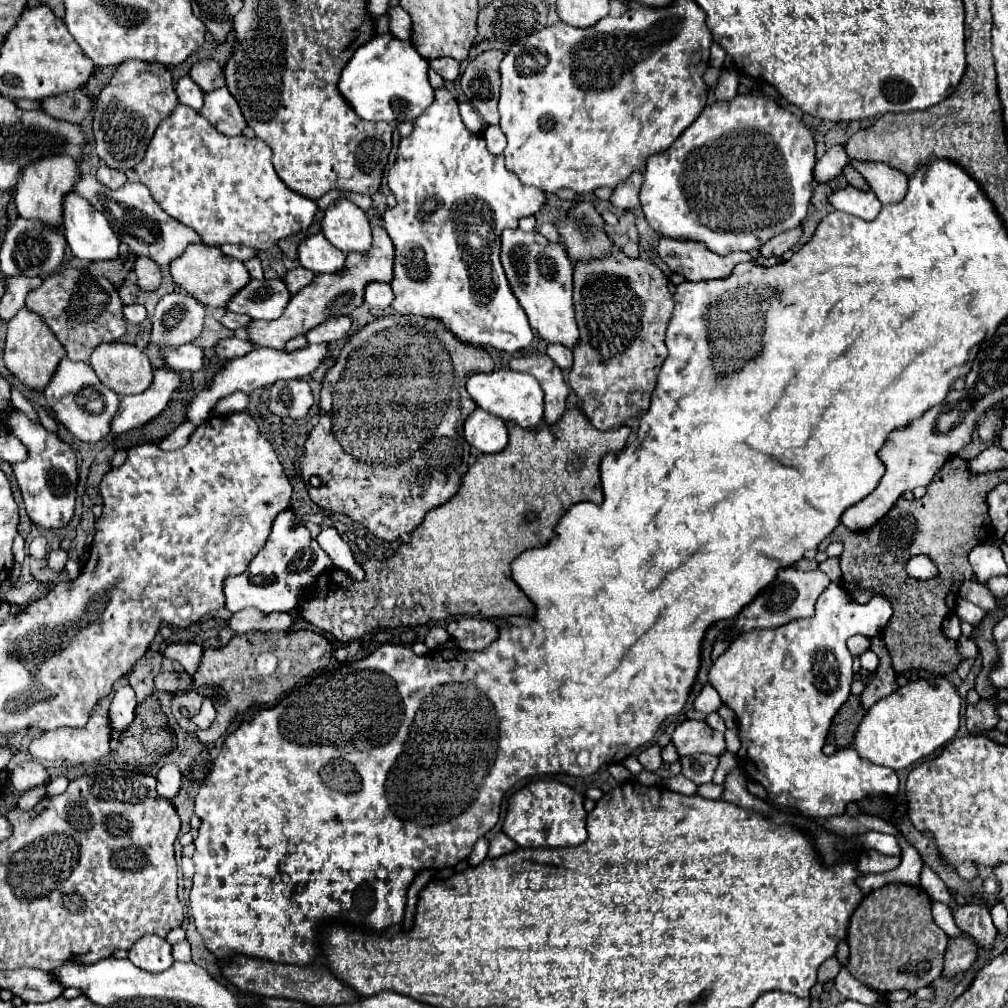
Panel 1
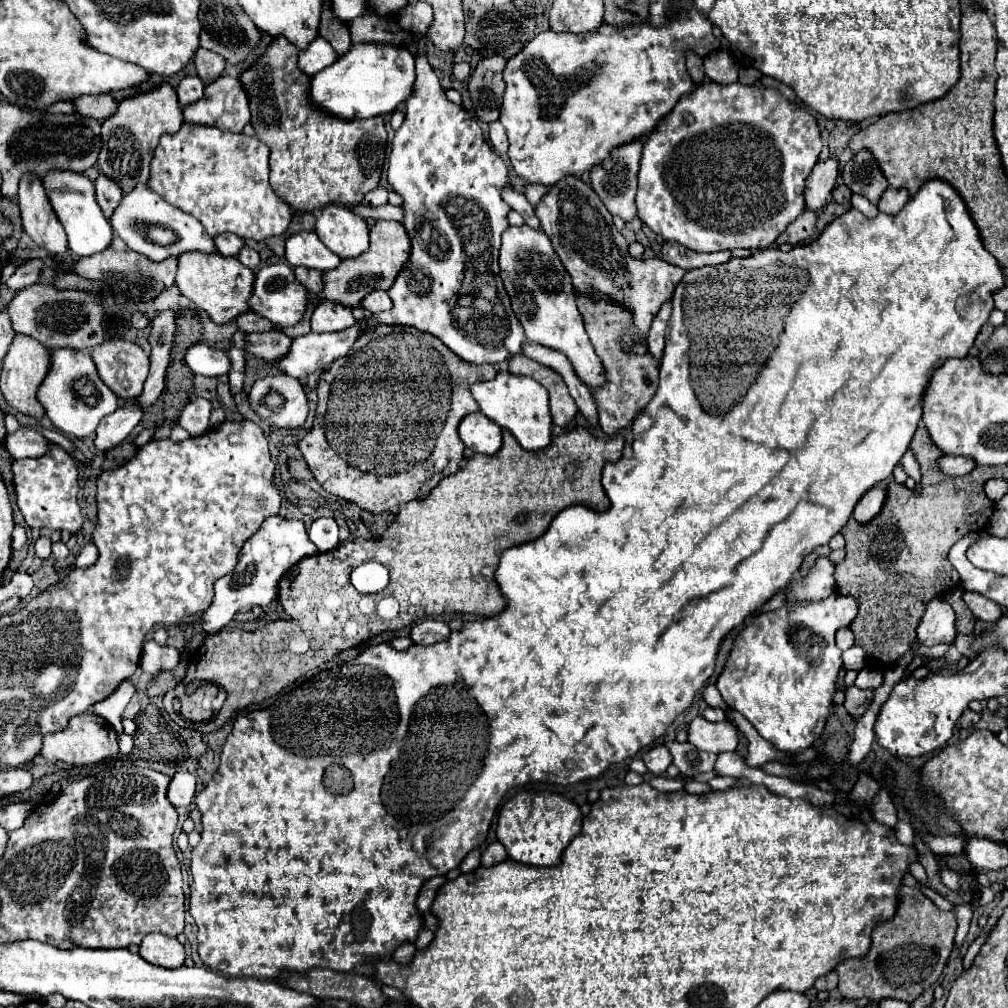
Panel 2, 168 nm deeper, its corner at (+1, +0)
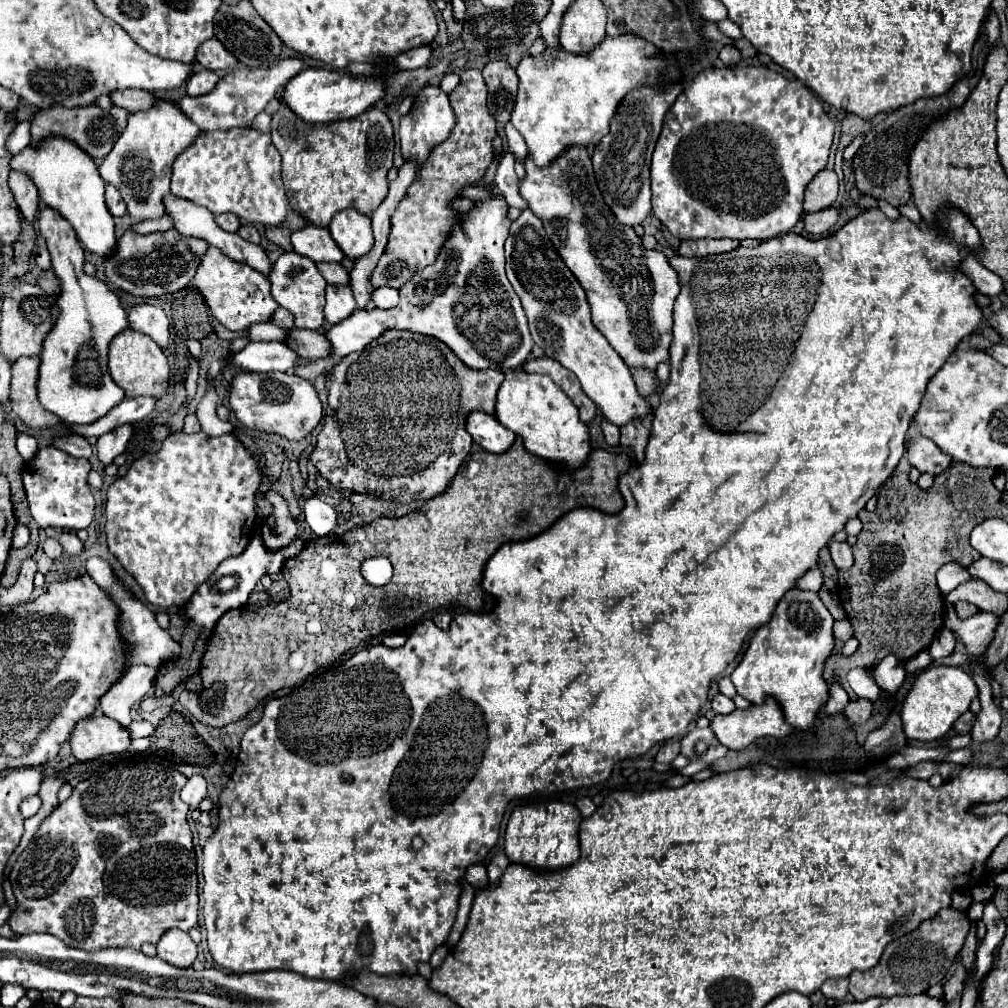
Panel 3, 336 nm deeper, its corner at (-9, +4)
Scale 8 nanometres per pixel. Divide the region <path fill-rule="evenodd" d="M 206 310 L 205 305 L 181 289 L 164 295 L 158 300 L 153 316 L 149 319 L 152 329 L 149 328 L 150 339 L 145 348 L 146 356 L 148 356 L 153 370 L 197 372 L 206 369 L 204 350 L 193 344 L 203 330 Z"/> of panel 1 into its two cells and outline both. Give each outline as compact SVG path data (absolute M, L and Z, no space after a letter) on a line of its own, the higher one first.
M181 289L164 295L158 300L153 316L149 319L149 325L152 323L152 329L149 328L150 339L148 339L148 346L145 348L146 356L148 356L153 370L171 371L164 359L163 350L165 348L176 350L181 345L193 343L203 330L206 310L205 305Z
M196 344L181 345L176 350L165 348L164 359L175 372L197 372L206 369L205 352Z

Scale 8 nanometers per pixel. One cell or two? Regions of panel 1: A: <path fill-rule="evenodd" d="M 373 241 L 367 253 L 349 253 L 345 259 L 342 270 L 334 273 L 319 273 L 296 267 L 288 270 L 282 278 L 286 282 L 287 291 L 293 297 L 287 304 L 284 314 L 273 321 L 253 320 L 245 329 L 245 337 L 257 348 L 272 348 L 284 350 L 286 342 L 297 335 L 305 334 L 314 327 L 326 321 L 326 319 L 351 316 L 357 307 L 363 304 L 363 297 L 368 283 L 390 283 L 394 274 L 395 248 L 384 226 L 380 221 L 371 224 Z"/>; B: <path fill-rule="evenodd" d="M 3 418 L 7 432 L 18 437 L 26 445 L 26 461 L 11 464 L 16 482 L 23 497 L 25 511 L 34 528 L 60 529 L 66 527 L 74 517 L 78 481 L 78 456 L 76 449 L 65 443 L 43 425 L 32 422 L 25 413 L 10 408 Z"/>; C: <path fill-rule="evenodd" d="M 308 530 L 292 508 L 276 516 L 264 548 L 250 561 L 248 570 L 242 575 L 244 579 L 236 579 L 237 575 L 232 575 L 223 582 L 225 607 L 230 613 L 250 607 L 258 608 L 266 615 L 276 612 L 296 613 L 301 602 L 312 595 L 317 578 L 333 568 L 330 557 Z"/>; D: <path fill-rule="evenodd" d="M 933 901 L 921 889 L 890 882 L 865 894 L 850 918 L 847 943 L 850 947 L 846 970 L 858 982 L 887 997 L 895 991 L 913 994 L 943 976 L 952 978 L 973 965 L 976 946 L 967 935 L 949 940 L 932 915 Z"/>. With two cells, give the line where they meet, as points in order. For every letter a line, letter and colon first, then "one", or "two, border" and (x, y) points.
A: two, border (316, 274), (310, 282), (293, 296)
B: one
C: one
D: two, border (949, 940), (946, 943), (944, 952), (943, 975)

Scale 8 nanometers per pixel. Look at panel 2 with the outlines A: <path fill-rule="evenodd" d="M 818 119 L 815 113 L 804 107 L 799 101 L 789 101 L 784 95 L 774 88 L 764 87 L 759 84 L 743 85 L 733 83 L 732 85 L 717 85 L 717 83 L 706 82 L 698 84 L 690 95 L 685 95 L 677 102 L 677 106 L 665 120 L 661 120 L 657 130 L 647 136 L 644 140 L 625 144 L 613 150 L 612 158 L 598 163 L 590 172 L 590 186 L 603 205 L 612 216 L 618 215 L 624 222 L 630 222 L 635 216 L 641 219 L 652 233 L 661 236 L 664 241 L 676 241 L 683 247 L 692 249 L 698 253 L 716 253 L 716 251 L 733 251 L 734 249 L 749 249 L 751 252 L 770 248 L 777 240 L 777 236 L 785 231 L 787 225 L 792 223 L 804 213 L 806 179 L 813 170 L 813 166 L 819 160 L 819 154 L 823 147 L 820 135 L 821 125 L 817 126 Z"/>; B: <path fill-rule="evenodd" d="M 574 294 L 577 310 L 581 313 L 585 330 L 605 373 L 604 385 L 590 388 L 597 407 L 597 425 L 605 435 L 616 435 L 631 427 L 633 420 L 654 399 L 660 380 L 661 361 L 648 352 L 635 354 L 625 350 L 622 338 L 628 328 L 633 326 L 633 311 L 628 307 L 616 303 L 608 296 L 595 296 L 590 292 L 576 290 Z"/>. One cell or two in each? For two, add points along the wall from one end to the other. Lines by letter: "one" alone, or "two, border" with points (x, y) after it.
A: two, border (644, 140), (641, 148), (637, 172), (637, 188), (635, 191), (637, 215)
B: one

